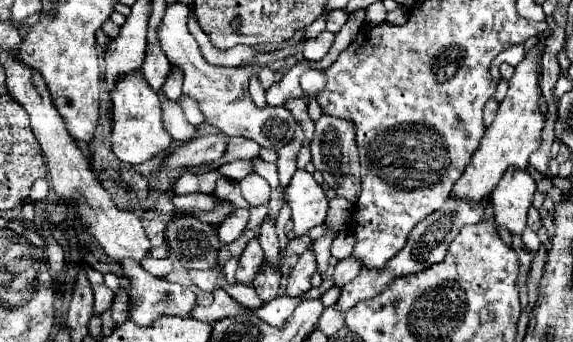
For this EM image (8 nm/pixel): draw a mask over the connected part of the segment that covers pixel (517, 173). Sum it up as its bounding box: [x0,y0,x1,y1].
[491,170,537,234]

